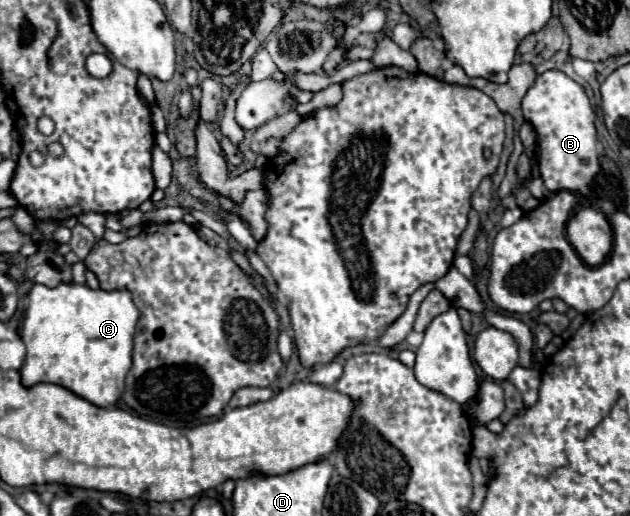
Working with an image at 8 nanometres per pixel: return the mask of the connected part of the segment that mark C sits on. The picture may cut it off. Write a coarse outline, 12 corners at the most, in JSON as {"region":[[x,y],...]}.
{"region":[[126,290],[28,292],[22,384],[110,408],[140,310]]}

